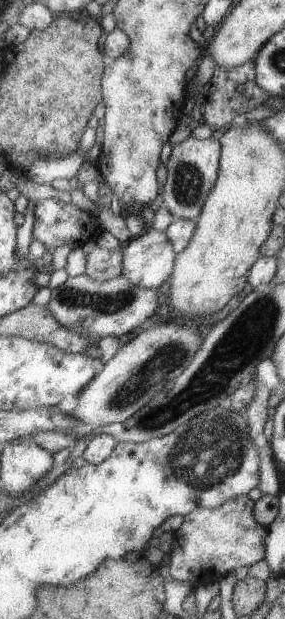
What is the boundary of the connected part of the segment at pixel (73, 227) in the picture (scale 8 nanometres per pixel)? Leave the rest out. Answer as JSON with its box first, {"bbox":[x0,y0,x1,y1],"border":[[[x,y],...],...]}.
{"bbox":[33,197,99,250],"border":[[[53,197],[41,199],[34,206],[33,214],[33,236],[42,242],[47,250],[69,241],[78,246],[89,239],[97,240],[93,234],[99,220],[92,218],[72,202],[65,204]]]}

